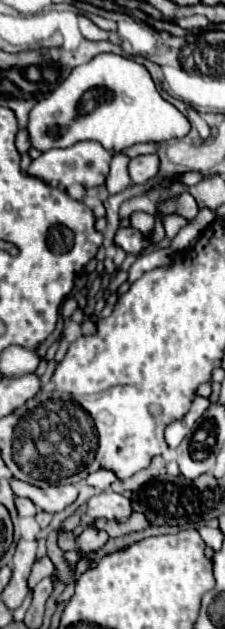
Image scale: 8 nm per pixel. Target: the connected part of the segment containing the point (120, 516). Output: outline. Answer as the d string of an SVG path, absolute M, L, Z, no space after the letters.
M100 492L88 500L88 514L92 518L106 518L116 522L126 522L132 516L132 504L126 496L116 492Z

